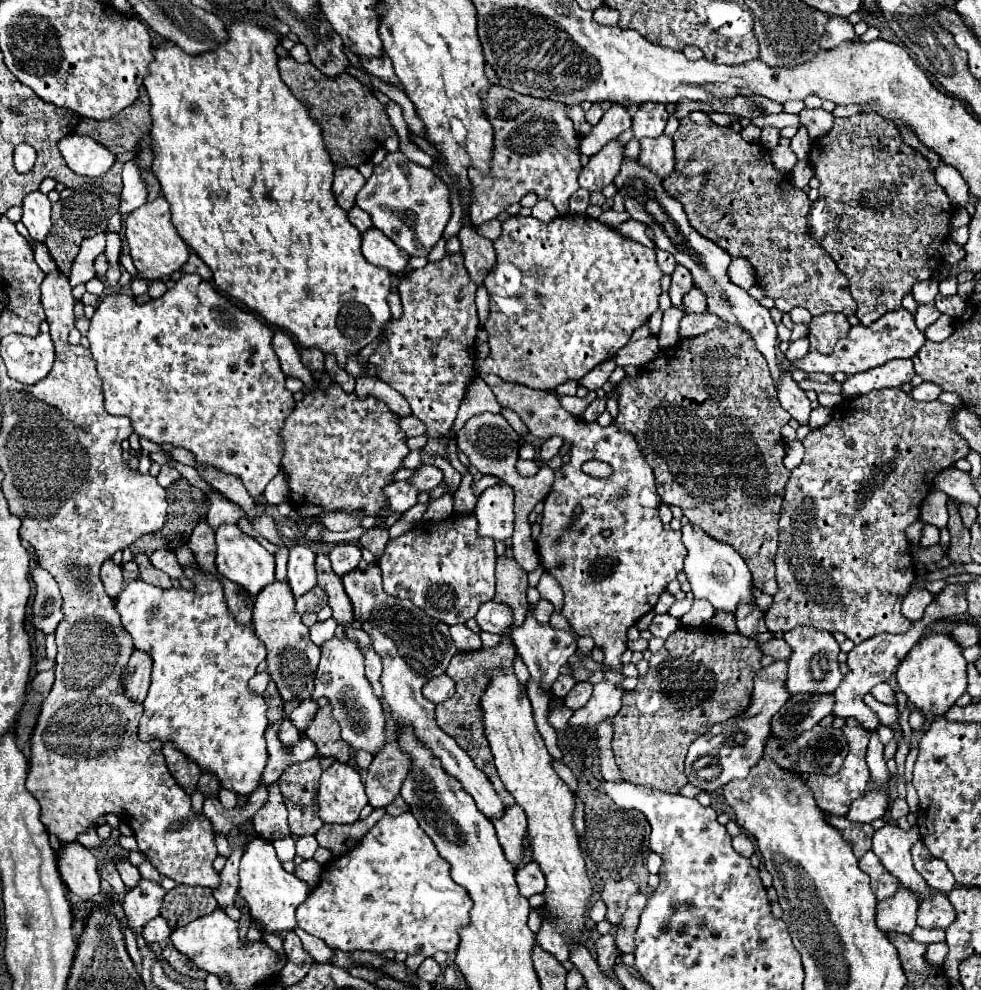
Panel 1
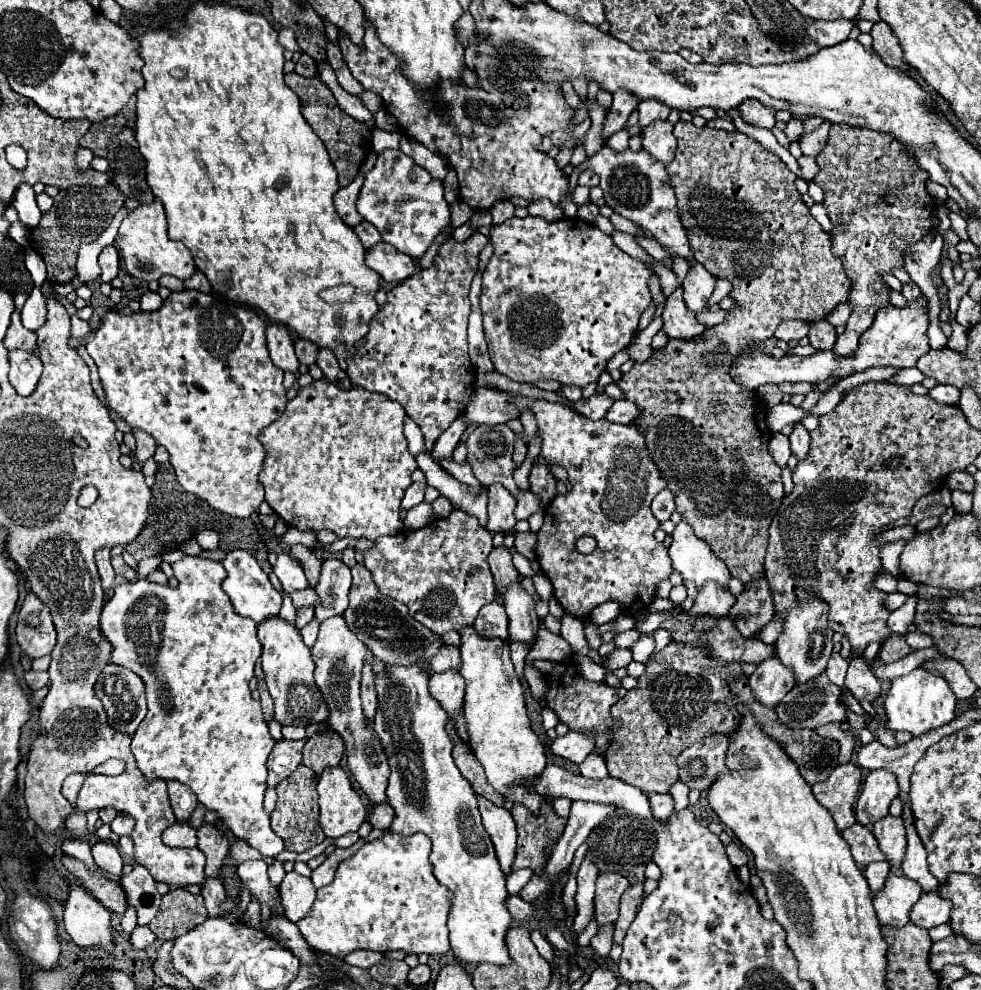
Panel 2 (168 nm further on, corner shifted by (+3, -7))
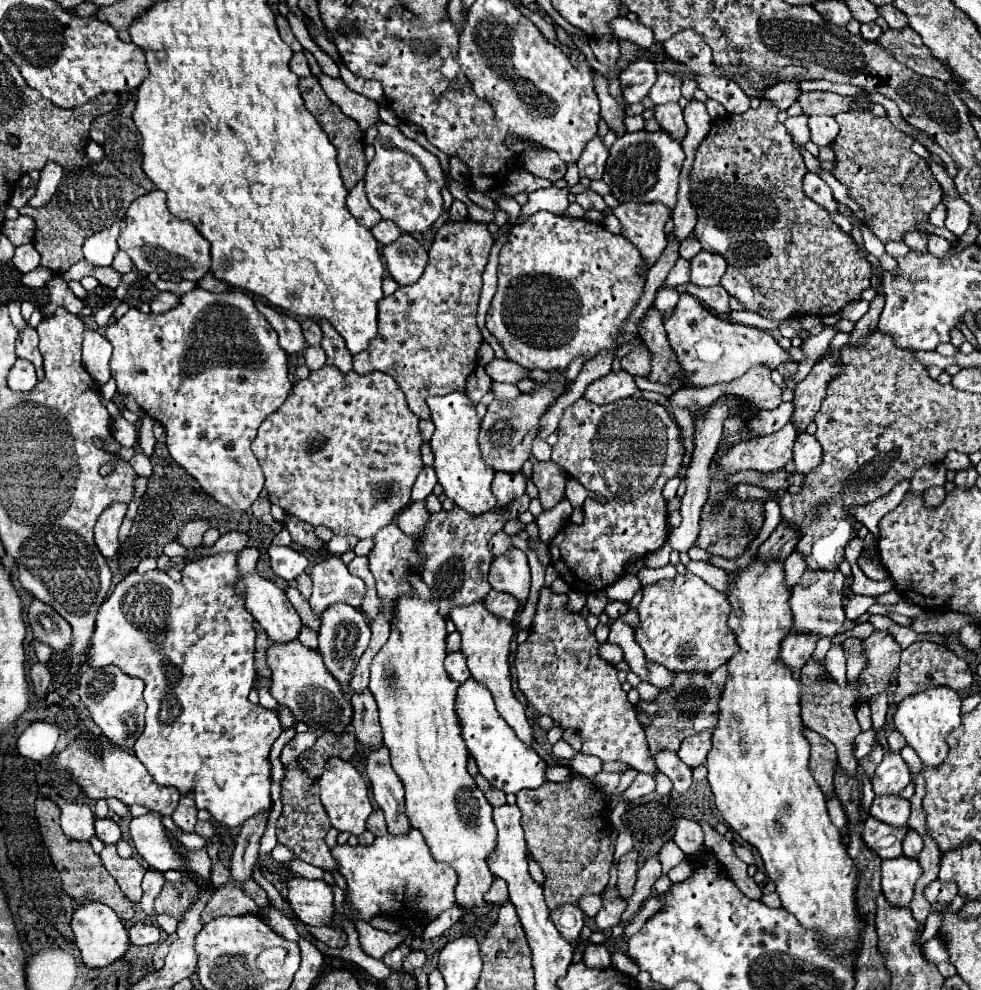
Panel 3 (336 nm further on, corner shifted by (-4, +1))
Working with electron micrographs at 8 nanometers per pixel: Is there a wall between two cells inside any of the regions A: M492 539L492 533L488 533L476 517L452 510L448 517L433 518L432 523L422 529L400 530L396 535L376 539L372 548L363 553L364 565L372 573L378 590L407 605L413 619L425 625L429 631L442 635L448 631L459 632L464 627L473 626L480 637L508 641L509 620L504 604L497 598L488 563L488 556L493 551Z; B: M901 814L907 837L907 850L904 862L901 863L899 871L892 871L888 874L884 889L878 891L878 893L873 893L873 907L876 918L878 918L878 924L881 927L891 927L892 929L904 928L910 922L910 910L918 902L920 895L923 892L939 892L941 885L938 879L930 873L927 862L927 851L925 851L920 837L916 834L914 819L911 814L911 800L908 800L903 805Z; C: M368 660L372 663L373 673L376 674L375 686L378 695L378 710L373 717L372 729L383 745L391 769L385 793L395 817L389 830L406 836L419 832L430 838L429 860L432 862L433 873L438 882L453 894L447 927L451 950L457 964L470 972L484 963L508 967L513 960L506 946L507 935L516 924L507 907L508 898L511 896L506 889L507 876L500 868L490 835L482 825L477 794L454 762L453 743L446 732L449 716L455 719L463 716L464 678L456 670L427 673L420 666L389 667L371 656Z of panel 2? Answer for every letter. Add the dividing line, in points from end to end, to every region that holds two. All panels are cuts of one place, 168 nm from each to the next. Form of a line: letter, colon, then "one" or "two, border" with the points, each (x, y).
A: two, border (497, 599), (489, 602), (476, 615), (472, 623), (473, 625)
B: two, border (899, 872), (911, 878), (920, 887), (922, 892)
C: two, border (429, 673), (427, 682), (429, 694), (448, 716)

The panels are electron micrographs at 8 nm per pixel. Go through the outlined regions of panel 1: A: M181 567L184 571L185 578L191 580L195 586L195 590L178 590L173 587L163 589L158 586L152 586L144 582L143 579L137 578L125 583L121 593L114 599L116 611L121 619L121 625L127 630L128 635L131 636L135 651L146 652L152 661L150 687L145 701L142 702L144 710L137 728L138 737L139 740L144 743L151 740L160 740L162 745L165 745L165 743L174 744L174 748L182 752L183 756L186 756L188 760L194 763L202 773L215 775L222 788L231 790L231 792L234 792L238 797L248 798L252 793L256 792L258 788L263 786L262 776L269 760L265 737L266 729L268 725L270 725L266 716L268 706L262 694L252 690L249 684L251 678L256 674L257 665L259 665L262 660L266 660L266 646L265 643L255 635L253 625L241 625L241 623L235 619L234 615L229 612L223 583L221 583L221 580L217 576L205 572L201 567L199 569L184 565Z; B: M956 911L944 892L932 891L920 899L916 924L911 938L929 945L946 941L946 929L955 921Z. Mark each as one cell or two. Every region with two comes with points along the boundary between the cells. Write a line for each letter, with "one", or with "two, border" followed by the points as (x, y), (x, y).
A: one
B: two, border (917, 926), (927, 928), (942, 927), (945, 929)

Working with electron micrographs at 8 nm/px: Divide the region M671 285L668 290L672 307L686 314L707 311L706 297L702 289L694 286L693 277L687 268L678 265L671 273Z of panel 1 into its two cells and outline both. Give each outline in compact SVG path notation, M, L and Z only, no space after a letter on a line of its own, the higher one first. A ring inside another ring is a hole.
M678 265L675 271L671 273L671 285L668 290L669 299L672 302L672 307L679 308L679 311L684 311L683 292L691 290L694 286L693 277L688 272L687 268Z
M693 286L691 290L683 292L684 313L703 313L707 311L706 297L702 289Z

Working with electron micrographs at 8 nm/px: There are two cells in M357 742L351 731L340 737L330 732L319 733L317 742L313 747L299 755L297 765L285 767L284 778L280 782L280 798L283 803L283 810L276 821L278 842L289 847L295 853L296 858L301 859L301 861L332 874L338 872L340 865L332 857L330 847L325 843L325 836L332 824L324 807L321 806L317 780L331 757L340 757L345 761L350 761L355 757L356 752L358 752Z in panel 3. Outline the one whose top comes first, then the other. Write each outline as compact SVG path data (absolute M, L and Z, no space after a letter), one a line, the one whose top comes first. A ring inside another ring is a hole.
M351 731L340 737L330 732L319 733L313 747L299 755L297 766L307 772L308 778L318 780L331 757L340 757L345 761L355 757L358 752L357 742Z
M292 765L285 767L284 778L280 785L283 810L276 821L278 842L289 847L295 853L296 858L301 861L332 874L338 872L340 865L332 857L330 847L325 843L325 836L332 824L324 807L321 806L317 780L308 778L307 772L303 768Z

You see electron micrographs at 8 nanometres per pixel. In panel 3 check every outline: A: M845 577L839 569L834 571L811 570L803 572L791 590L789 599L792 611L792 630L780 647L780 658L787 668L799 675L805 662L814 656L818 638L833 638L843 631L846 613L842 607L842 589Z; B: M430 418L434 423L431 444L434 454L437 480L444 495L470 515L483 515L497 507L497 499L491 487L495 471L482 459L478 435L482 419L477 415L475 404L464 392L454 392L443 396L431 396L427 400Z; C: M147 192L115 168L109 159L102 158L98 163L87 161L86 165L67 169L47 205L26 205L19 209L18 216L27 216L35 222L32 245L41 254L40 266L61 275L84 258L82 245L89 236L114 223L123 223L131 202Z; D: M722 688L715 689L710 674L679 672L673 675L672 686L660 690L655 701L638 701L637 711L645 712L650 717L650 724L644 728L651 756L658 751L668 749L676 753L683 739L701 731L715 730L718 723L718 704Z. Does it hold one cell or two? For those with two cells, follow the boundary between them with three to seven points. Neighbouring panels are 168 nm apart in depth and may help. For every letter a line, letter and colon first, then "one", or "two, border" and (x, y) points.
A: two, border (792, 630), (796, 632), (811, 632), (818, 637)
B: one
C: one
D: one

